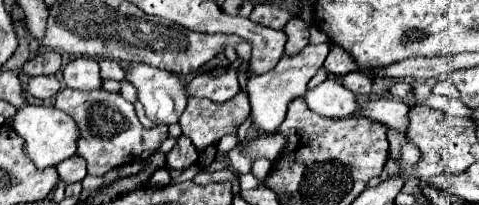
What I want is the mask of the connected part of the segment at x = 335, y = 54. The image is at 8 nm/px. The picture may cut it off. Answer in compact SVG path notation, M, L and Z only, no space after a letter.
M330 43L330 53L328 53L326 61L324 61L324 69L326 69L328 73L332 73L332 75L338 75L338 77L348 75L348 73L352 73L352 71L362 71L362 69L354 63L354 59L352 59L342 47L336 47L334 43Z

